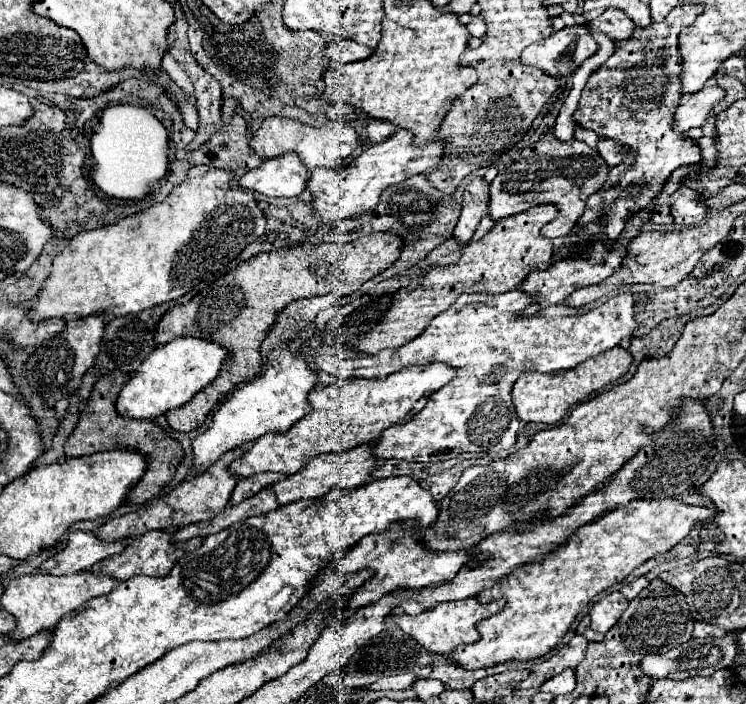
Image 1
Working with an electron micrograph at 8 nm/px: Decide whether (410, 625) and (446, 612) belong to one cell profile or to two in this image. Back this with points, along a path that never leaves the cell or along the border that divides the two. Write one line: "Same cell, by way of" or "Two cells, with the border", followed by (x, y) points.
Same cell, by way of (428, 626)

